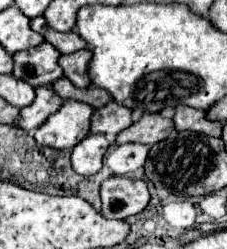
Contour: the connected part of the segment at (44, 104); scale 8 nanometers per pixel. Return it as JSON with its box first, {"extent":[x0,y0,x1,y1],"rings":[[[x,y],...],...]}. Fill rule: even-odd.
{"extent":[18,89,62,131],"rings":[[[38,89],[36,91],[36,99],[32,105],[28,105],[26,109],[20,109],[20,117],[18,117],[18,129],[22,131],[34,131],[38,129],[52,113],[56,113],[60,109],[62,101],[58,101],[58,97],[54,97],[54,93],[50,93],[50,89]]]}

